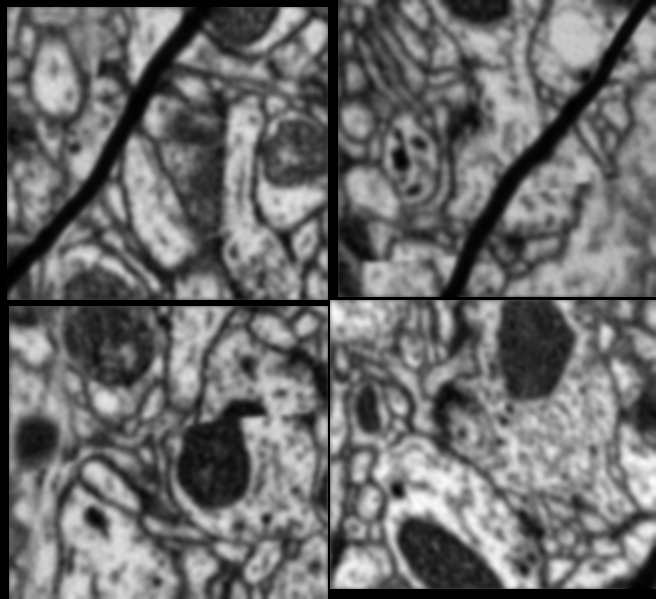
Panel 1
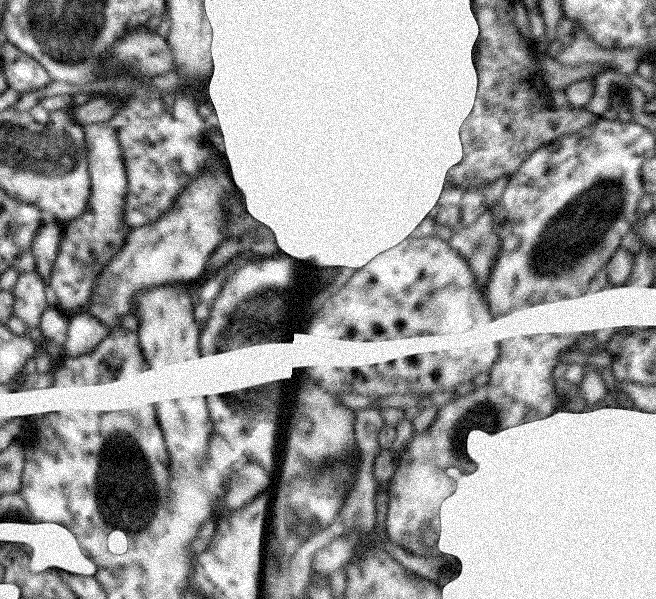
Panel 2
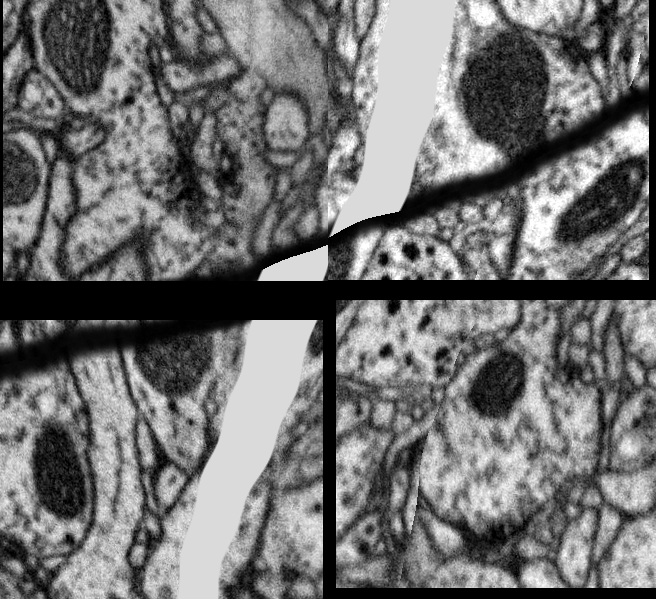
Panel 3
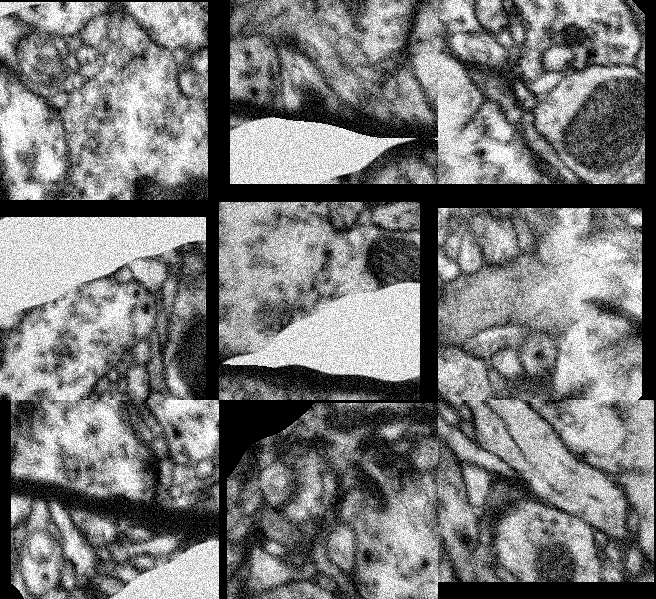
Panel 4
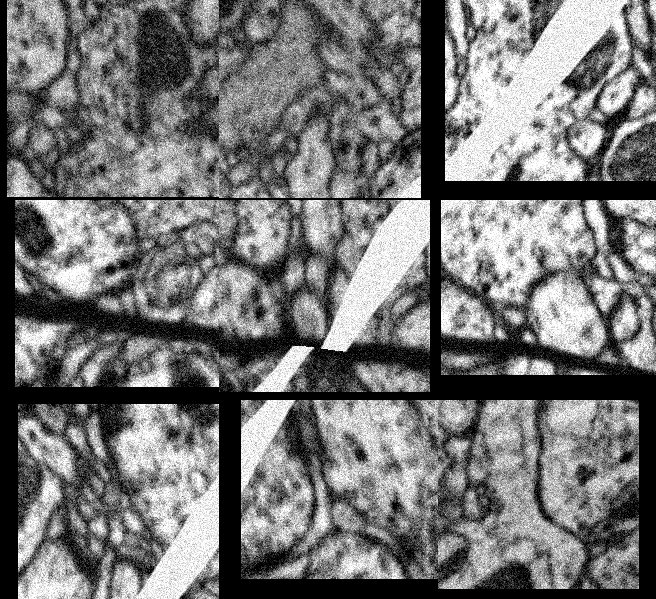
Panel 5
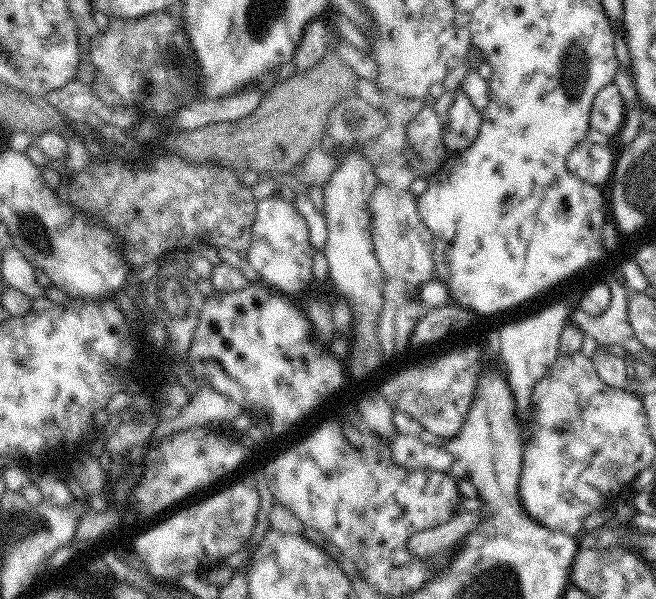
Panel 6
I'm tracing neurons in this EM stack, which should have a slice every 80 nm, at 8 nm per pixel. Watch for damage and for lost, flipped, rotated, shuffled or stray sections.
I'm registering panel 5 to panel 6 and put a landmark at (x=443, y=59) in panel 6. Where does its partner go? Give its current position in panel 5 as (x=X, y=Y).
(x=408, y=44)

